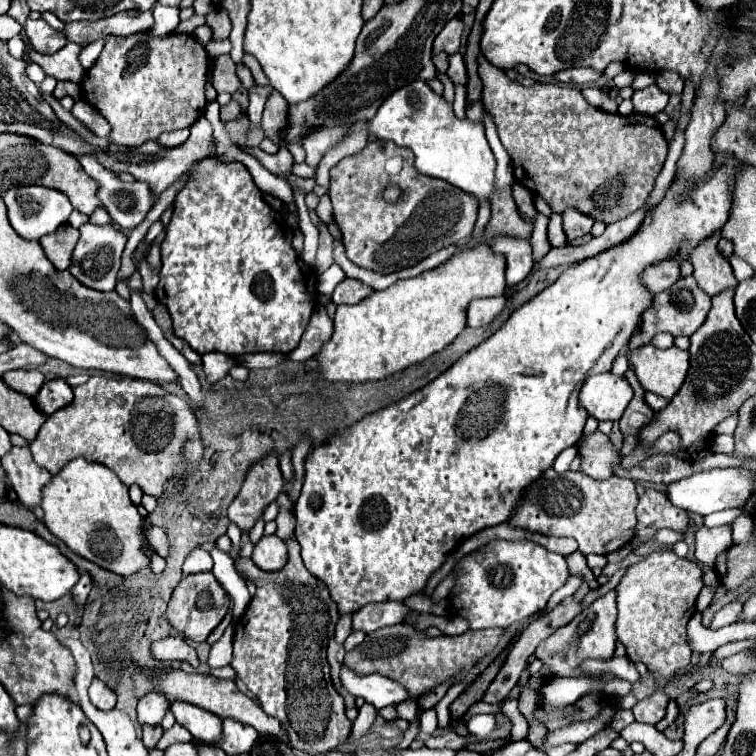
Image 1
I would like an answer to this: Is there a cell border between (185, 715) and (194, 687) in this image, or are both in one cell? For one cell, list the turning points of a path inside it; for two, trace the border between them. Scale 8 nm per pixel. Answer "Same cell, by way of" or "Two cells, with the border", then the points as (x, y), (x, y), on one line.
Two cells, with the border (170, 702), (175, 700), (186, 701), (186, 703), (190, 702), (192, 705), (201, 707), (207, 712), (215, 713), (223, 720)

